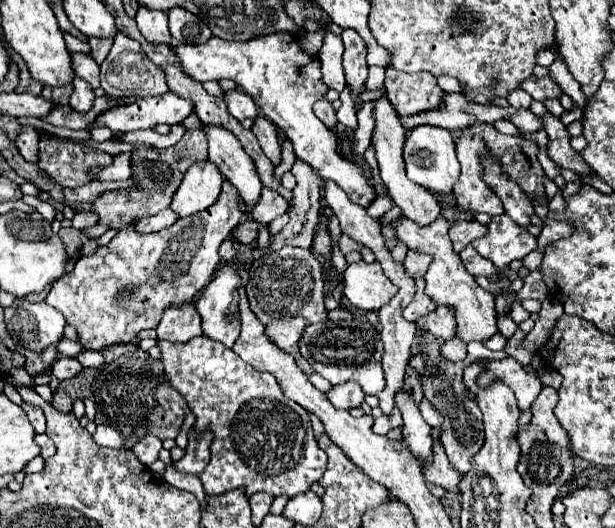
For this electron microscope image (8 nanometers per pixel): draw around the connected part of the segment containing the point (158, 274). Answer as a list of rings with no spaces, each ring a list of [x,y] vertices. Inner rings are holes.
[[[223,181],[223,189],[215,205],[201,213],[195,213],[193,217],[177,219],[177,223],[159,233],[139,233],[135,229],[135,219],[119,227],[119,233],[107,245],[99,247],[97,253],[75,261],[73,271],[51,285],[45,303],[59,309],[65,315],[67,323],[77,329],[83,349],[101,351],[105,347],[131,343],[139,335],[139,331],[157,329],[165,309],[189,303],[195,297],[195,293],[211,281],[219,265],[219,247],[229,237],[233,227],[239,225],[241,217],[243,209],[241,199],[237,197],[237,189],[233,189],[229,181]]]

